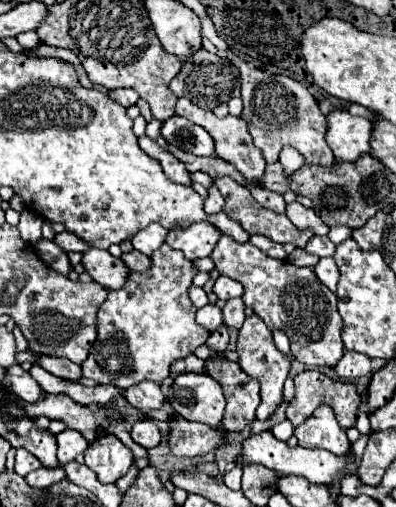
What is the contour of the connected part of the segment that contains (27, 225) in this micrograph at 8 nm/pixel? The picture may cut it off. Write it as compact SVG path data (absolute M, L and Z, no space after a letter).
M24 210L22 212L22 218L20 218L20 224L18 224L18 230L22 240L27 244L34 245L34 242L38 238L42 238L42 218L30 210Z

